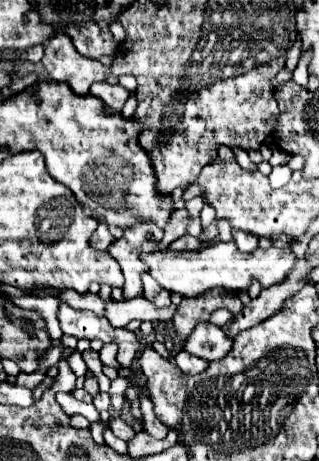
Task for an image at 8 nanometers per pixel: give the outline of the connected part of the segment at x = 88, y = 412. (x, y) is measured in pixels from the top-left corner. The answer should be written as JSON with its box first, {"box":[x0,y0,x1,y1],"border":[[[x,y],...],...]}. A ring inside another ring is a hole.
{"box":[55,392,102,423],"border":[[[58,392],[55,399],[63,411],[69,416],[81,414],[91,423],[98,421],[102,422],[99,412],[92,403],[78,401],[70,393],[65,392]]]}

